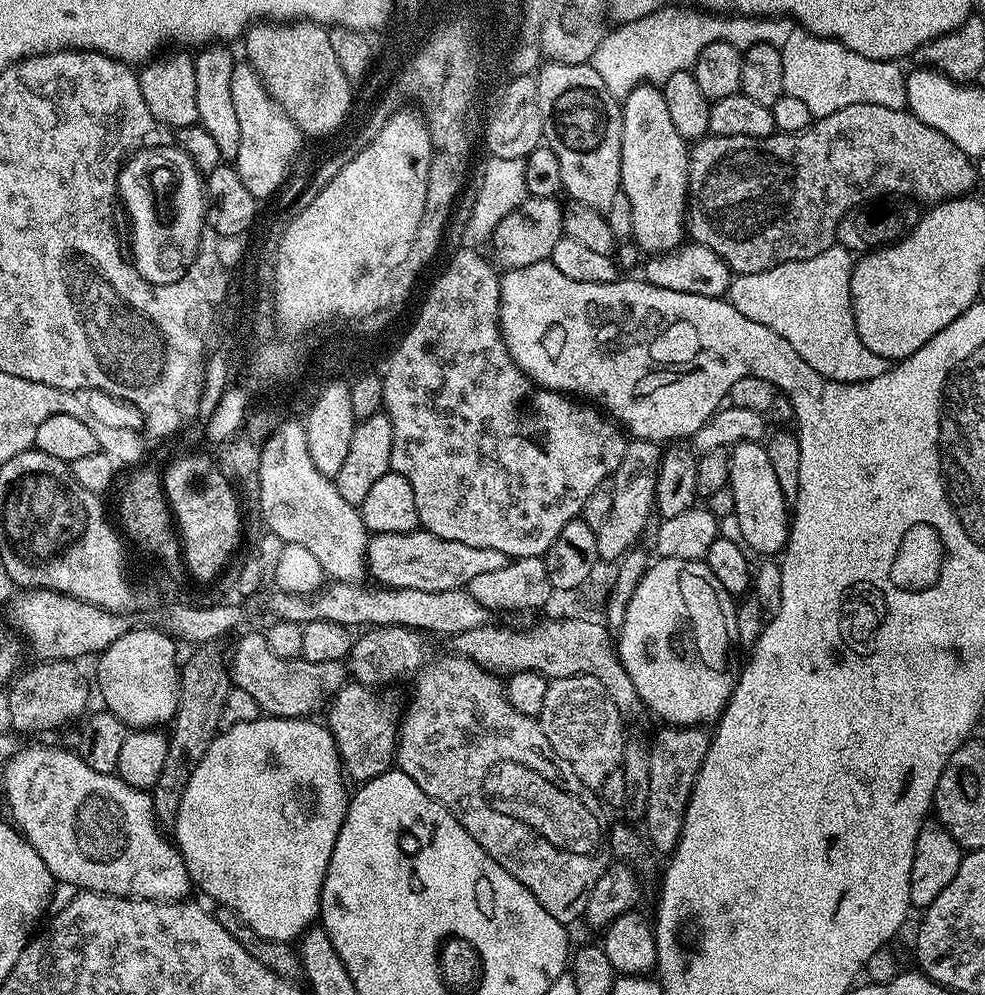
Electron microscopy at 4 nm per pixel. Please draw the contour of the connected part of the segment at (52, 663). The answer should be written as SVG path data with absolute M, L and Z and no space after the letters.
M44 660L36 663L40 664L34 665L29 672L21 671L6 692L6 707L11 711L12 727L17 733L52 732L55 728L66 727L71 720L79 721L89 711L90 680L84 677L79 663L71 660Z

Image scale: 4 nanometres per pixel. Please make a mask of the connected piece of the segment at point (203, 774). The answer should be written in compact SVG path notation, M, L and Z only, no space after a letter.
M265 715L254 722L242 722L242 726L223 729L210 750L206 750L206 758L198 762L198 770L190 774L190 782L186 782L186 794L182 794L182 806L178 806L174 825L174 843L180 849L180 857L186 862L188 877L192 879L193 885L197 889L201 888L210 899L217 900L215 903L219 907L234 910L234 914L238 914L238 918L242 918L242 922L246 922L254 934L283 944L299 941L317 923L326 870L330 866L334 842L338 842L350 799L350 788L347 788L349 785L346 783L346 773L340 762L336 740L327 726L323 723L315 724L314 721L312 718L287 720L281 716Z

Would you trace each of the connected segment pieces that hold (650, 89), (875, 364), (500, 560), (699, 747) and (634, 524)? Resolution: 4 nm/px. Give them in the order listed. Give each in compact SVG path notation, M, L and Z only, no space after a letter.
M639 84L623 100L622 170L620 191L630 200L634 217L632 240L644 254L673 252L686 240L689 145L674 130L663 91L655 84Z
M833 246L814 258L791 260L758 274L739 274L728 287L727 299L746 318L762 322L774 334L785 336L786 342L798 348L804 361L827 380L857 384L859 380L878 378L890 364L866 350L856 333L850 302L853 263L853 253Z
M417 530L406 534L382 534L375 533L368 542L368 559L366 572L373 576L377 585L385 588L405 588L406 590L454 590L464 588L470 582L470 578L478 574L486 574L489 570L502 570L510 557L502 554L502 550L490 550L478 546L466 546L462 542L450 542L446 538L438 538L434 534Z
M660 726L647 749L650 762L650 798L642 821L646 839L657 853L671 854L684 825L688 799L692 797L698 770L710 750L709 729L704 726Z
M635 438L628 440L626 450L622 454L622 462L618 462L618 470L610 477L610 487L614 503L610 505L610 515L602 526L596 529L598 538L598 554L601 561L618 562L622 559L631 548L637 547L641 543L640 535L644 532L644 527L648 524L648 519L654 516L654 505L656 503L656 474L660 469L660 458L662 448L659 443L651 440L637 440Z

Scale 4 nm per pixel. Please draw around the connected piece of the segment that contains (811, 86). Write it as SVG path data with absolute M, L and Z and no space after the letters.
M801 28L792 30L780 53L785 95L801 99L817 119L852 105L882 105L887 109L907 105L906 76L895 61L866 58L836 40L823 39Z

